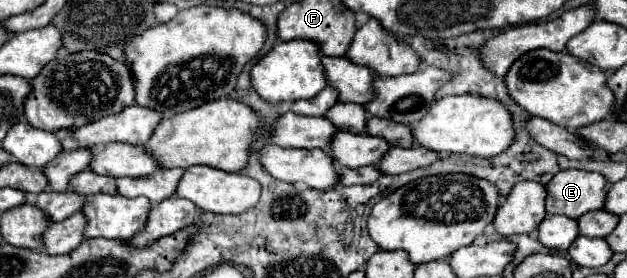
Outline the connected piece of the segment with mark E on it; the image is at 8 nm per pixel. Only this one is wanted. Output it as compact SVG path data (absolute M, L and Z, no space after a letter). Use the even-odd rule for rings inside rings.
M564 170L546 186L546 212L580 218L590 210L600 210L606 200L608 182L598 172Z

